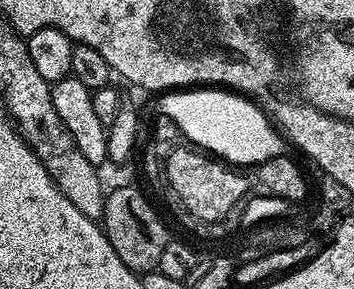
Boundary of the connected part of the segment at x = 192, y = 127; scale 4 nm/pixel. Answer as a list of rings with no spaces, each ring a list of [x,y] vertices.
[[[186,88],[167,91],[159,98],[159,113],[174,121],[179,133],[192,141],[189,143],[231,165],[255,166],[285,151],[285,139],[275,130],[267,113],[265,116],[255,101],[239,93],[224,88]]]

